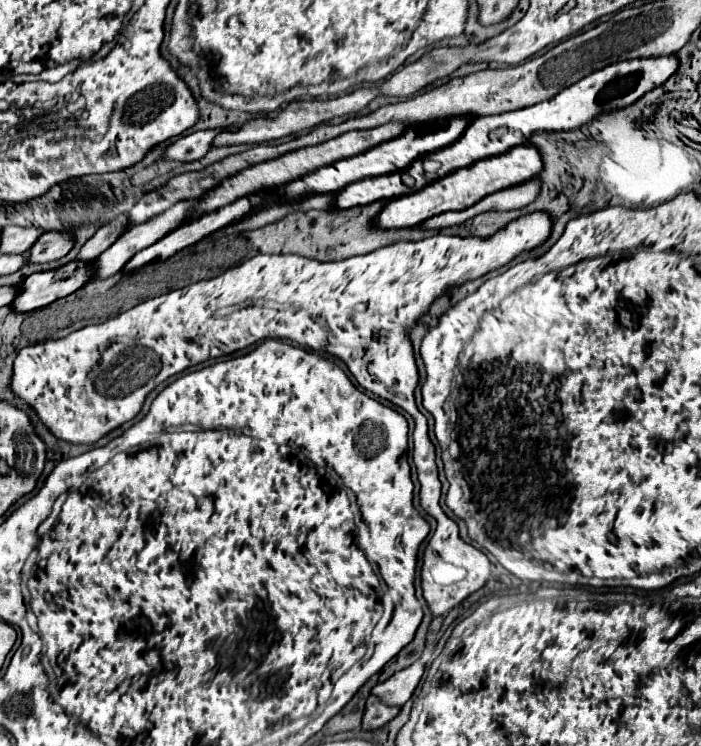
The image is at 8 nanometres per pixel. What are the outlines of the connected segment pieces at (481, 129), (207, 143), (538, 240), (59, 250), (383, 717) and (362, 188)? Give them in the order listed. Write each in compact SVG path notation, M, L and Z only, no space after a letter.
M676 54L614 62L602 70L588 74L586 78L582 78L576 84L562 90L562 94L556 94L554 98L544 100L540 104L520 108L514 112L506 112L506 114L498 114L498 116L478 116L470 122L470 128L466 128L462 138L458 138L452 146L446 146L432 154L432 160L440 162L440 170L436 174L426 174L422 168L418 168L416 182L428 184L428 182L434 182L434 180L450 174L452 170L460 170L482 158L508 152L510 148L528 142L530 134L536 130L560 132L560 130L572 130L582 124L588 124L590 120L594 120L598 114L602 114L606 110L616 110L616 108L628 106L630 102L636 102L646 92L654 90L656 86L662 86L676 70L678 70Z
M230 124L226 128L214 128L214 130L200 130L200 132L192 132L188 136L178 138L172 146L168 146L164 158L174 158L174 160L182 160L182 162L192 162L192 160L200 160L206 156L206 152L214 146L214 138L220 132L236 132L240 130L240 124Z
M534 212L534 214L528 214L528 216L522 216L514 222L510 222L504 230L500 230L498 234L494 234L492 238L486 238L486 240L480 240L480 238L460 238L460 236L432 236L432 238L424 238L420 242L396 242L396 244L390 244L390 246L384 246L384 248L378 248L374 252L368 252L368 254L362 254L362 256L352 256L352 258L346 258L346 260L340 260L340 262L318 262L318 260L312 260L312 258L304 258L304 256L294 256L294 254L286 254L286 256L264 256L264 254L258 254L258 256L252 256L250 260L242 262L240 266L234 266L226 272L222 272L220 276L216 278L210 278L210 280L202 280L202 282L196 282L192 286L186 286L186 288L180 288L180 290L172 290L168 294L162 294L162 296L156 296L156 298L150 298L114 318L108 318L100 324L90 324L90 326L84 326L72 334L68 334L66 338L60 338L60 340L48 340L48 342L40 342L40 344L34 344L34 346L26 346L18 352L16 360L14 360L14 374L12 374L12 390L24 398L34 410L36 414L40 416L40 420L52 430L52 434L60 440L66 440L66 442L72 442L72 444L94 444L98 442L102 436L106 436L108 432L116 430L118 426L130 422L134 416L138 416L138 412L142 410L144 406L144 400L146 396L162 382L166 382L170 376L174 374L180 374L192 366L198 366L210 358L220 358L220 356L228 356L228 354L234 354L242 348L248 348L260 340L266 340L266 338L280 338L280 340L292 340L300 346L308 346L316 352L328 352L340 360L344 360L344 364L348 366L348 370L352 372L352 376L356 378L356 382L368 390L368 392L374 392L376 396L384 398L384 400L390 400L394 404L398 404L402 410L406 410L414 422L416 422L416 430L412 434L414 438L414 464L416 464L416 472L418 472L418 480L422 484L420 488L420 506L436 518L438 522L438 528L436 532L432 534L430 542L426 546L422 569L420 572L420 582L422 582L422 594L424 596L430 596L430 598L424 598L428 608L432 610L434 616L442 616L446 612L450 612L454 606L458 606L466 596L470 596L472 592L476 592L478 588L482 588L486 584L486 580L490 578L490 568L492 564L488 562L488 558L476 550L474 546L470 544L464 544L462 538L458 536L458 526L454 520L450 520L444 510L440 508L438 500L440 500L440 480L438 480L438 470L436 470L436 460L434 460L434 444L430 442L428 438L428 424L426 424L426 418L418 412L416 408L416 402L414 402L414 388L418 386L418 368L416 368L416 360L414 360L414 350L410 348L410 340L408 340L408 332L410 328L416 324L416 320L426 314L430 302L434 302L434 298L438 298L440 294L444 294L448 288L452 286L458 286L458 284L464 284L464 282L470 282L474 278L480 278L482 274L490 272L490 270L496 270L504 264L508 264L512 258L516 258L518 254L522 254L524 250L534 250L536 246L540 246L548 236L550 236L550 228L552 228L552 220L546 212Z
M46 232L38 242L32 246L30 252L30 262L40 264L40 262L52 262L64 258L74 246L74 238L64 232Z
M370 696L368 704L366 704L362 728L364 730L376 730L376 728L384 726L386 722L390 722L398 712L400 712L400 706L386 706L376 696Z
M400 172L384 174L384 176L374 176L374 178L364 178L358 182L352 182L344 186L336 198L334 198L334 208L354 208L354 206L366 206L376 200L388 200L388 198L398 198L400 194L414 192L416 186L406 186L400 182Z

